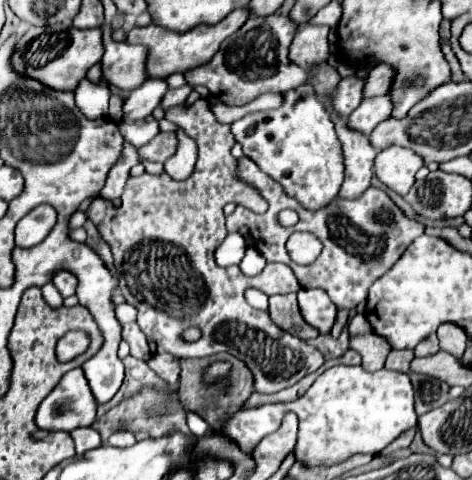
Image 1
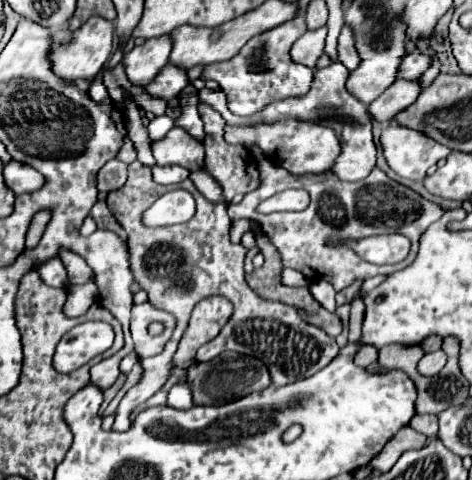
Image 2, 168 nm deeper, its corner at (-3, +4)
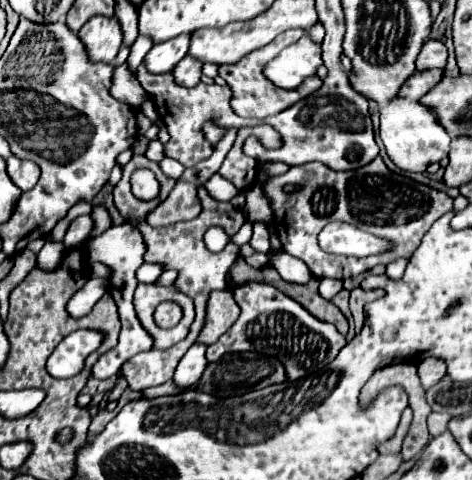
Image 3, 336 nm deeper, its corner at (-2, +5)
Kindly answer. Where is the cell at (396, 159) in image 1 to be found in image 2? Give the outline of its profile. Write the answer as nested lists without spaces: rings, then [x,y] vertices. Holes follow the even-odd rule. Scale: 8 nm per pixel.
[[[387,120],[387,124],[383,124],[381,146],[387,164],[399,176],[409,180],[423,180],[427,170],[451,152],[427,134],[395,124],[395,120]]]

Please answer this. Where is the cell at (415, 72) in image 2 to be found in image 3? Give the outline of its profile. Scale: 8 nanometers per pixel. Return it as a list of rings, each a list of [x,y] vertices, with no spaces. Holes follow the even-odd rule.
[[[428,39],[422,45],[422,51],[420,51],[418,59],[416,59],[416,71],[444,67],[446,65],[446,57],[448,57],[448,51],[446,51],[444,43],[436,41],[436,39]]]

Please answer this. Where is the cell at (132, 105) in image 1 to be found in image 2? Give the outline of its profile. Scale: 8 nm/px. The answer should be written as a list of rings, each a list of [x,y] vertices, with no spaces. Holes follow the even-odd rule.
[[[167,64],[163,68],[163,72],[159,72],[159,76],[155,76],[155,80],[149,82],[147,92],[153,94],[153,96],[157,96],[157,98],[171,100],[171,98],[179,96],[179,92],[185,86],[189,86],[187,70],[179,68],[179,66],[173,66],[173,64]]]

